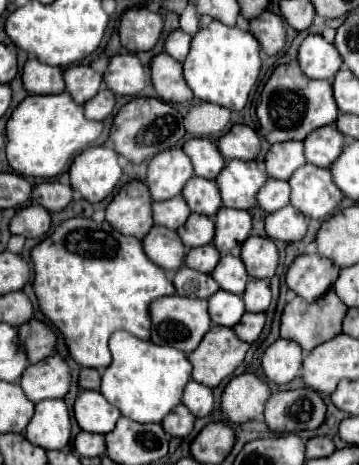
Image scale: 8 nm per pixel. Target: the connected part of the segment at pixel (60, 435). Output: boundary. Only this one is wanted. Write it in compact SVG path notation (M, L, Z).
M44 399L36 403L32 421L24 435L42 449L64 449L70 441L70 415L62 399Z

